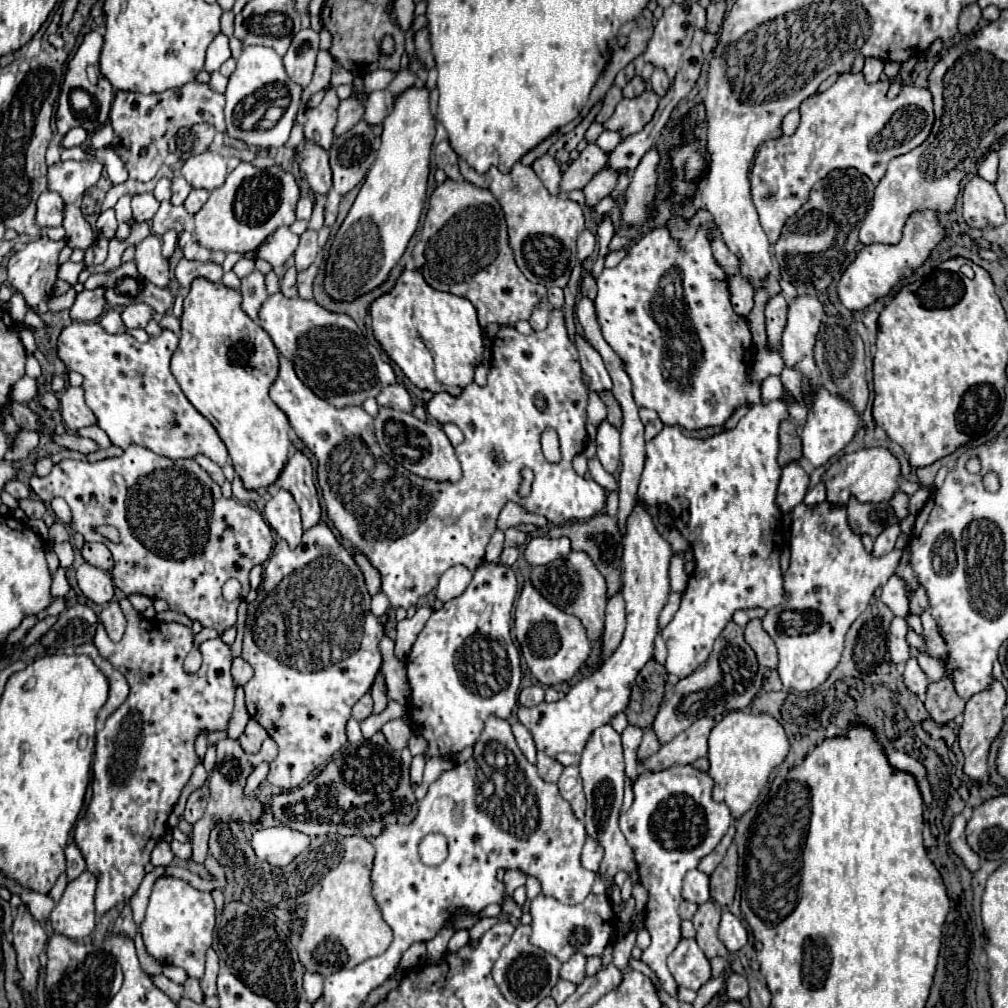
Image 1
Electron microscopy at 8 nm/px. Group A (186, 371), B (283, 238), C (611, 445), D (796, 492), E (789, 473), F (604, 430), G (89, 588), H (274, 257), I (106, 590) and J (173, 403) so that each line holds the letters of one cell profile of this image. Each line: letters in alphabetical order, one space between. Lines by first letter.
A
B H
C F
D E
G I
J

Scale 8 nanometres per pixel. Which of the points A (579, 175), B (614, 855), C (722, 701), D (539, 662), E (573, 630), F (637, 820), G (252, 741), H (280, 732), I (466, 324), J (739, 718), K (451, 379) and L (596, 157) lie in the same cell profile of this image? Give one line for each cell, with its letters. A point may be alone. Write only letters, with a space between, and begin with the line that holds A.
A L
B
C
D E
F
G
H
I K
J

